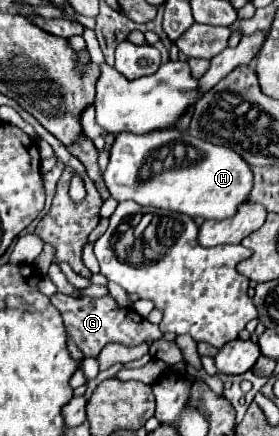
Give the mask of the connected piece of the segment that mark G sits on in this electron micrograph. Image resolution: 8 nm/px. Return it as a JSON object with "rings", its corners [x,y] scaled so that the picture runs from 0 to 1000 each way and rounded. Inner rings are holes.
{"rings":[[[194,672],[179,681],[186,700],[222,718],[229,745],[251,764],[251,773],[265,778],[265,787],[294,800],[301,819],[344,819],[366,796],[380,796],[387,787],[437,787],[437,791],[502,791],[530,778],[559,782],[581,773],[566,745],[545,745],[538,736],[509,732],[480,709],[430,709],[416,700],[416,690],[401,686],[401,677],[373,677],[373,681],[244,681],[222,672]]]}

